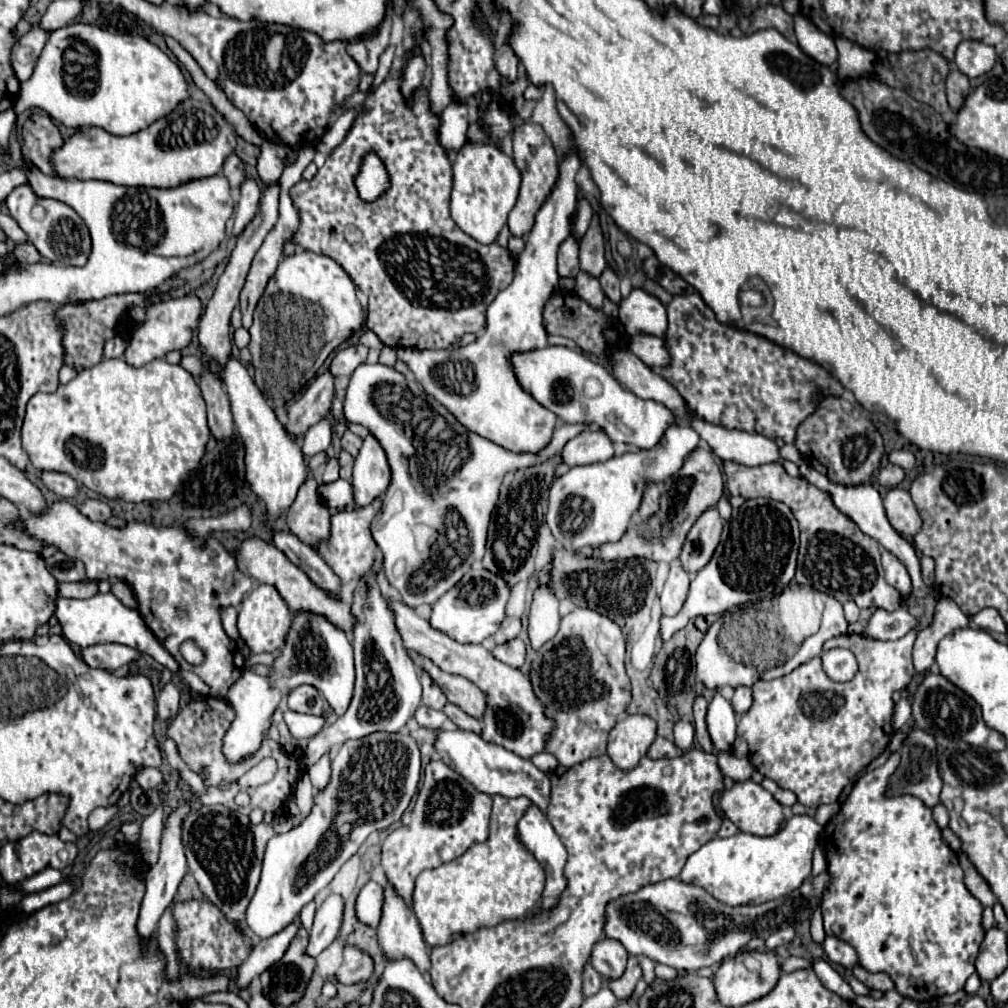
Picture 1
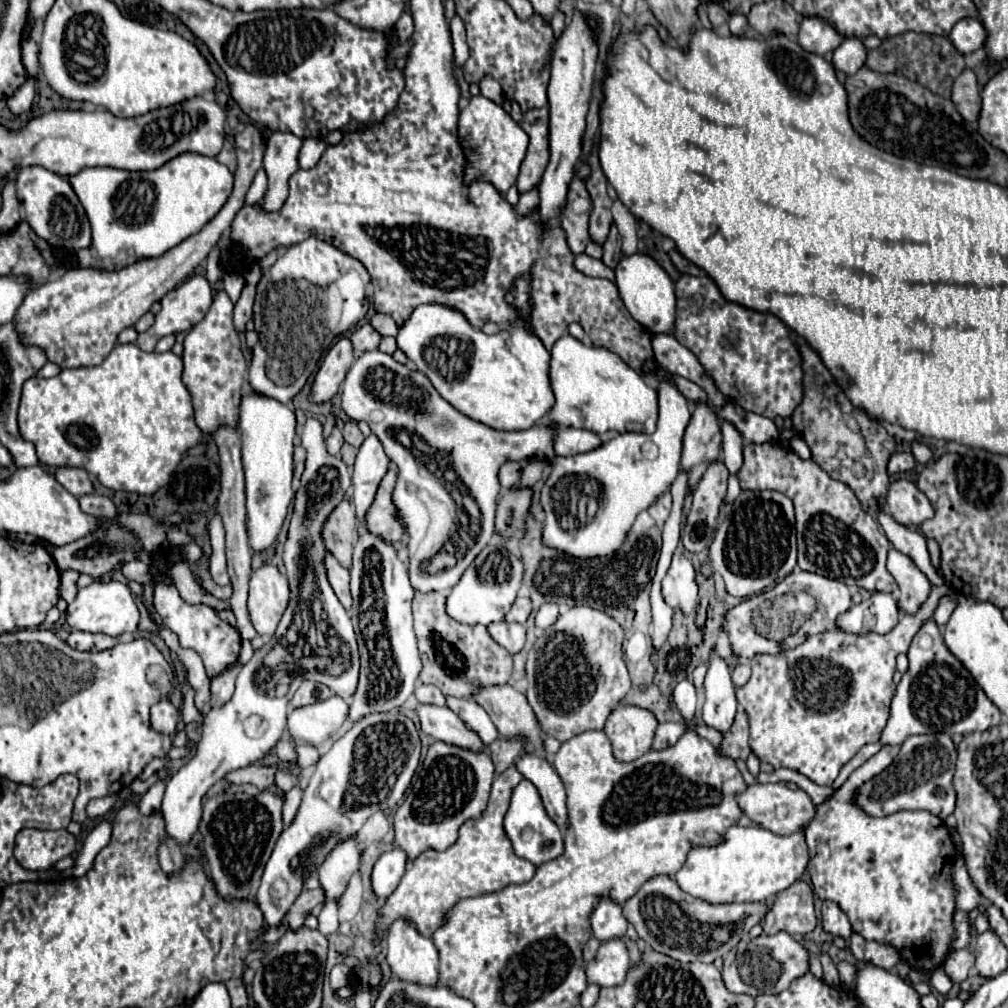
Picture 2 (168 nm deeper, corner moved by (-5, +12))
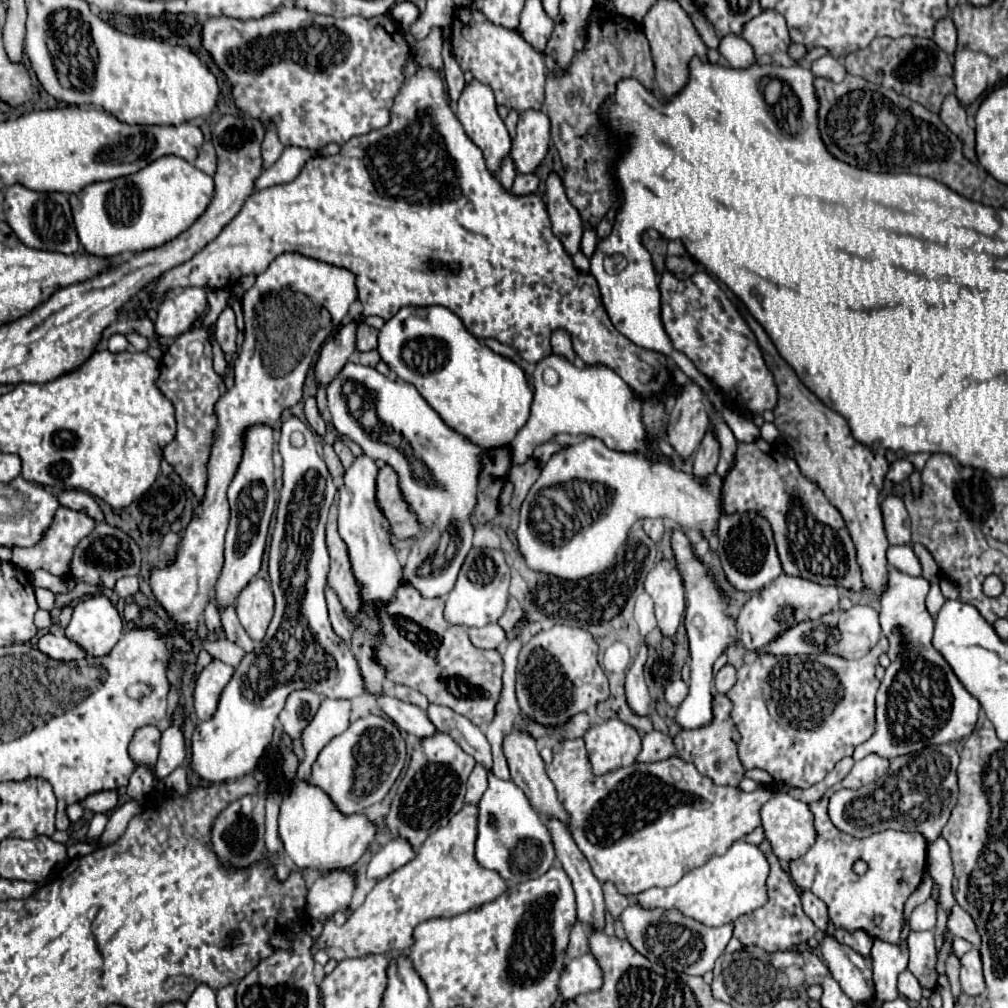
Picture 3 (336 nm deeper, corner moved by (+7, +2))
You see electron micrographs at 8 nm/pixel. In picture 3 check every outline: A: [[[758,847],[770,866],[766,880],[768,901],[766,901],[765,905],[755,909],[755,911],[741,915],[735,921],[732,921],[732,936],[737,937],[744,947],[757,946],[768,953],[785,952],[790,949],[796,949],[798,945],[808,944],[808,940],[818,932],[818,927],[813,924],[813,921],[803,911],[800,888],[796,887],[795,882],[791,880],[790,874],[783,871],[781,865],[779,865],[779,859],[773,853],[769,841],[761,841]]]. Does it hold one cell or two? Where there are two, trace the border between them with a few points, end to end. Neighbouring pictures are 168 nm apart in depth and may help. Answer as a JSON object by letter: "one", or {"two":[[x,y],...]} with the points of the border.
{"A":"one"}

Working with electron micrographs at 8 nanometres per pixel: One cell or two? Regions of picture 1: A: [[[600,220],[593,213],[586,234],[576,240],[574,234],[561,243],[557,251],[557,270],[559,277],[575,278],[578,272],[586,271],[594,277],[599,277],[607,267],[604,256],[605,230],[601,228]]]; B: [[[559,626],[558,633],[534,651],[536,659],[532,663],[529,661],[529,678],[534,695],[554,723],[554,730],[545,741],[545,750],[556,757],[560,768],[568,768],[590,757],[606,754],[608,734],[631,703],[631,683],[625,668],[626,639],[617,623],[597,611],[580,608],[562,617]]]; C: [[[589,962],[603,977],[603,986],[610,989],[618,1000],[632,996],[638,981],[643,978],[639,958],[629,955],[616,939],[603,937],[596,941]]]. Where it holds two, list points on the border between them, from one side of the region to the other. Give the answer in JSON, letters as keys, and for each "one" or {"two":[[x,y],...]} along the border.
{"A":{"two":[[579,240],[578,266],[580,270]]},"B":"one","C":{"two":[[629,955],[626,959],[625,968],[619,977],[603,978]]}}

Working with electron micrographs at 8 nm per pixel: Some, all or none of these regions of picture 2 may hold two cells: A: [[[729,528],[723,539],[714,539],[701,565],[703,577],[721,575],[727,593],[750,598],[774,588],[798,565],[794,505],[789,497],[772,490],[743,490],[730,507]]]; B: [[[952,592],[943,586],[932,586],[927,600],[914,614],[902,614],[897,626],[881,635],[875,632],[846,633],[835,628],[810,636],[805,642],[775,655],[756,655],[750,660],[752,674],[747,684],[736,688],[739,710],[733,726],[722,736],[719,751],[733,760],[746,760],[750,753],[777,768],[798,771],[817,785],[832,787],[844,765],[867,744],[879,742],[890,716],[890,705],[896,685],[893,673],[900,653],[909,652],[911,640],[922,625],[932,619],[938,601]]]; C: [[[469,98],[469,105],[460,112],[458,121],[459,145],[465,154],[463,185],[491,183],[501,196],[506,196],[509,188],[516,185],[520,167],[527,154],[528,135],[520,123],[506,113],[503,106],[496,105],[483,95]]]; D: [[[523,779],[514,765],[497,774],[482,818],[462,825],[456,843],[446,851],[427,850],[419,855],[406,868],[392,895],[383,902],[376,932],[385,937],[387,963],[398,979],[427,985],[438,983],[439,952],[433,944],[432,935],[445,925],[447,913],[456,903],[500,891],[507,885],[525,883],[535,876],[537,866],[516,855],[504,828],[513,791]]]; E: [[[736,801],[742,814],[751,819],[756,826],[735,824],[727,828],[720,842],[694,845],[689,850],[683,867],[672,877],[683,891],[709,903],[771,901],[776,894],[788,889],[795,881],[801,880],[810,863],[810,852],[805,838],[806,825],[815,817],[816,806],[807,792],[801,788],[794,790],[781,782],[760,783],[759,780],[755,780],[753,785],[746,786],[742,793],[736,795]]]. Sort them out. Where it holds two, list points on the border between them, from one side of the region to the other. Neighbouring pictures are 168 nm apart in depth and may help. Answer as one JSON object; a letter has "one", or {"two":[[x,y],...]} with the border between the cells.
{"A":"one","B":{"two":[[739,709],[747,717],[748,744],[752,751]]},"C":"one","D":{"two":[[385,936],[388,927],[402,916],[410,920],[422,934],[431,938]]},"E":{"two":[[756,826],[760,825],[772,833],[781,835],[790,834],[794,830],[805,826]]}}

